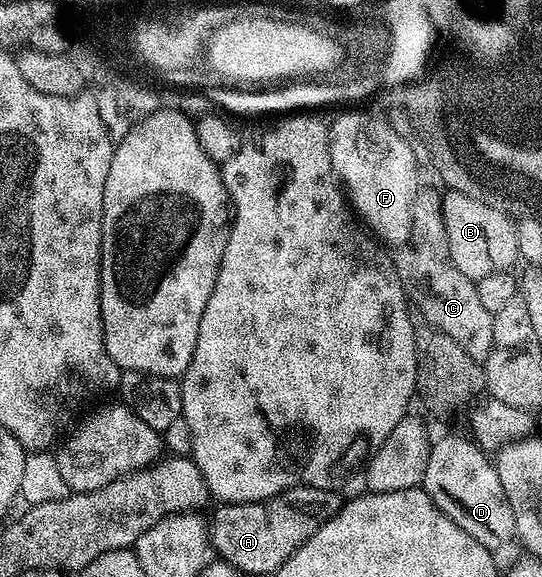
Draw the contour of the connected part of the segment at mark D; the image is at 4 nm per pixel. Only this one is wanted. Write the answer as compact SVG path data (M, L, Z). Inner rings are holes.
M441 438L438 442L436 439L430 445L421 486L442 512L452 522L459 524L463 532L467 532L467 536L479 540L479 544L497 548L500 542L514 537L513 513L499 484L497 467L490 455L476 442L465 438Z

